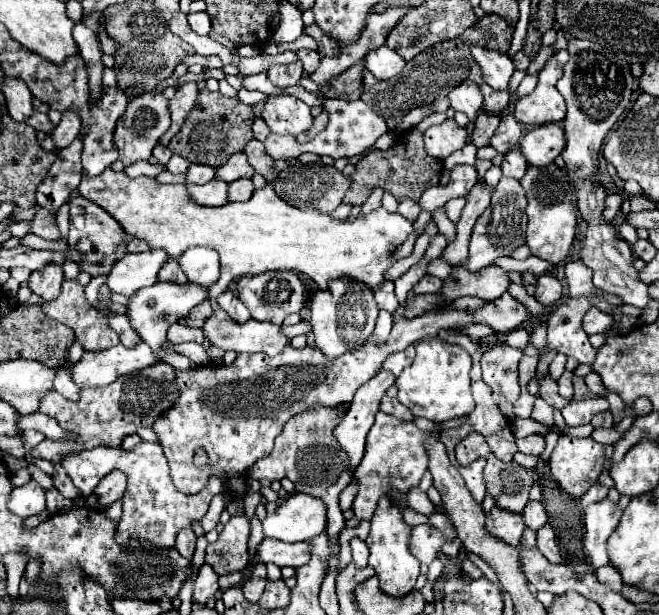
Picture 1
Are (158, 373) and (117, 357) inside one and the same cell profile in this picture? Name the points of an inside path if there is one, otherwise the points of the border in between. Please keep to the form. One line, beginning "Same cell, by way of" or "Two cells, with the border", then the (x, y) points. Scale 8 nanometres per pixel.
Two cells, with the border (80, 389), (86, 387), (105, 387), (107, 384), (112, 384), (119, 376), (143, 370), (143, 368), (157, 364), (162, 359)

